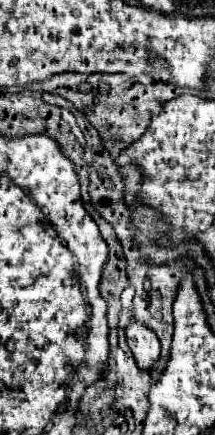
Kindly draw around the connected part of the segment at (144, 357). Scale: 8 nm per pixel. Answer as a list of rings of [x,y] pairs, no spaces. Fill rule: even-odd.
[[[132,318],[130,324],[126,326],[126,340],[128,340],[128,346],[130,346],[138,366],[152,368],[156,358],[160,356],[158,336],[146,324]]]

